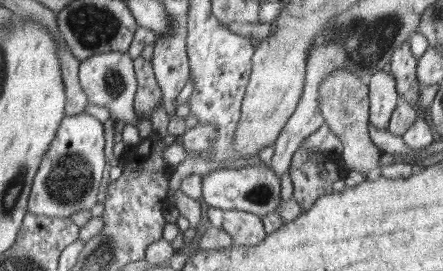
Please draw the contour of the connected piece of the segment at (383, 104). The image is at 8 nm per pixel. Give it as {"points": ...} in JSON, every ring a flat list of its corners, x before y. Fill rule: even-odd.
{"points":[[384,70,374,72,368,83,369,121,376,129,387,129,394,109,400,103,397,80]]}

